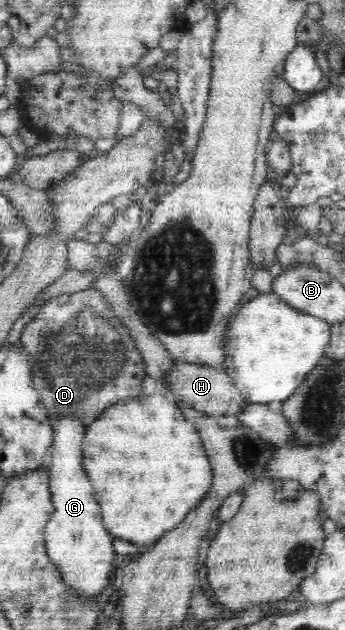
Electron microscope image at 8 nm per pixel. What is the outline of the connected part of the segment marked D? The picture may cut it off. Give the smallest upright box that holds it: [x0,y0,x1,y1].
[18,286,147,430]

